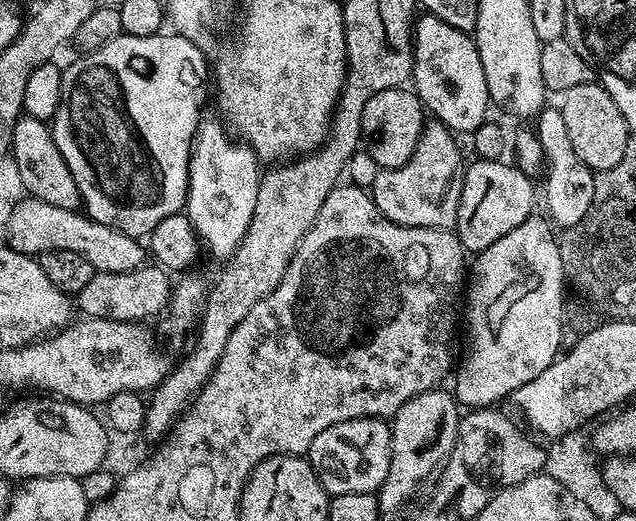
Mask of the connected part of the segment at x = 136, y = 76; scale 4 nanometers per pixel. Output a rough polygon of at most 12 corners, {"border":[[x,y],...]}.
{"border":[[117,36],[62,73],[54,141],[87,216],[182,212],[203,49]]}

